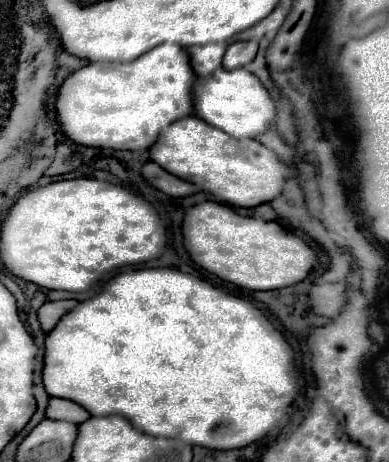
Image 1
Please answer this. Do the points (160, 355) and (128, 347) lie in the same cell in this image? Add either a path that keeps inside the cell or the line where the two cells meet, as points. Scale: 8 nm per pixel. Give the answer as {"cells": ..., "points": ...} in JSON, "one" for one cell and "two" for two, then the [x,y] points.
{"cells":"one","points":[[150,342]]}

